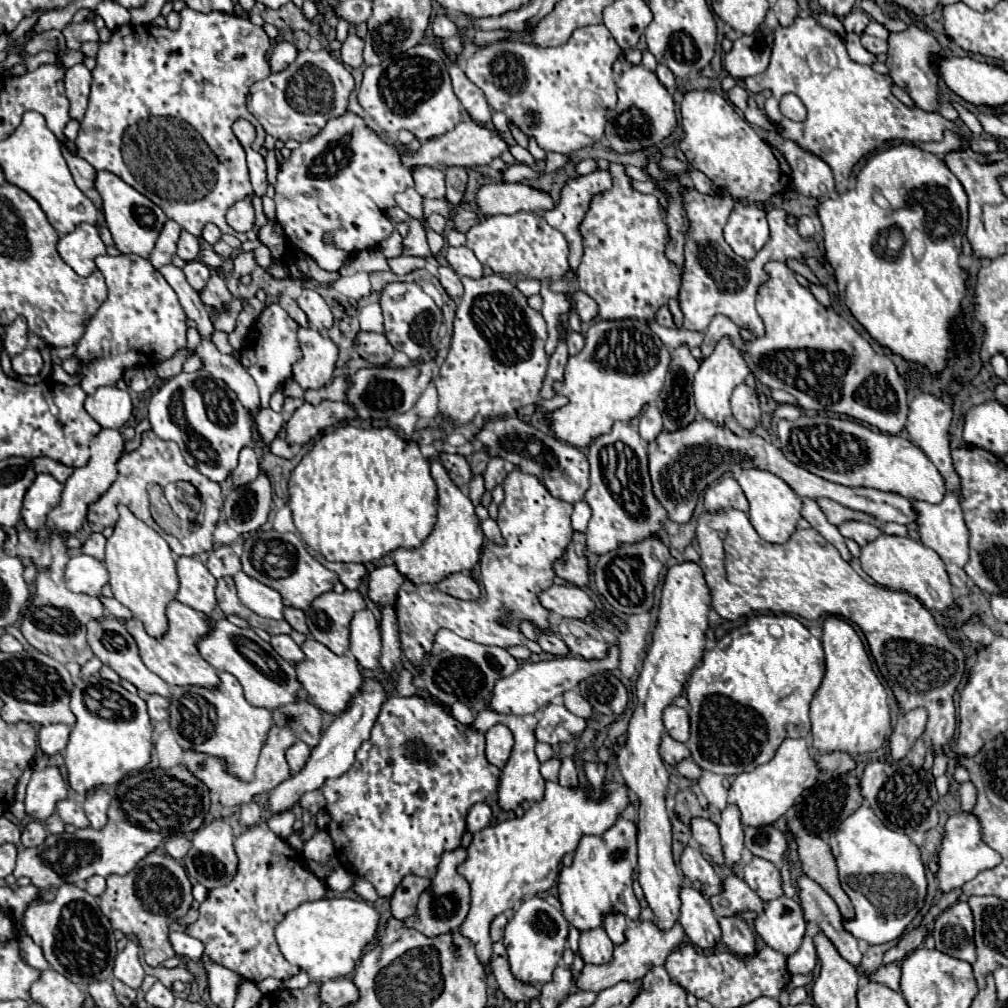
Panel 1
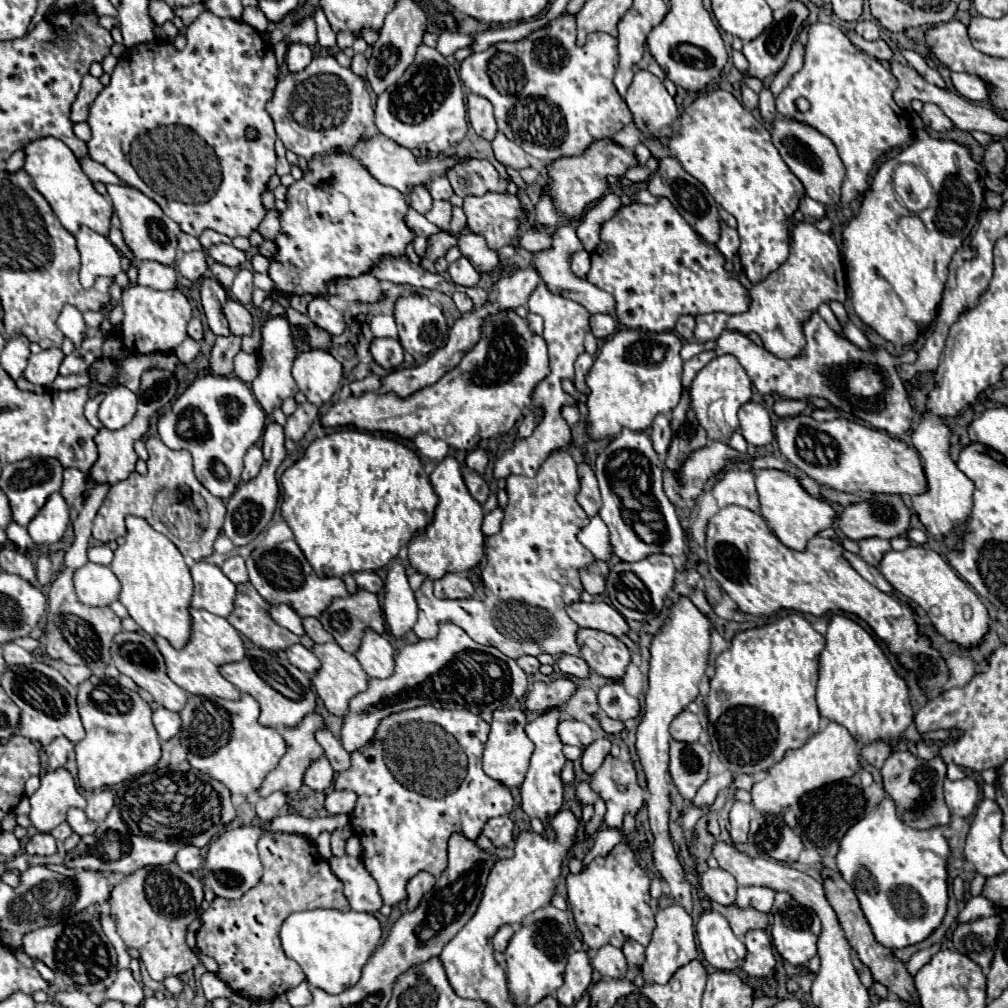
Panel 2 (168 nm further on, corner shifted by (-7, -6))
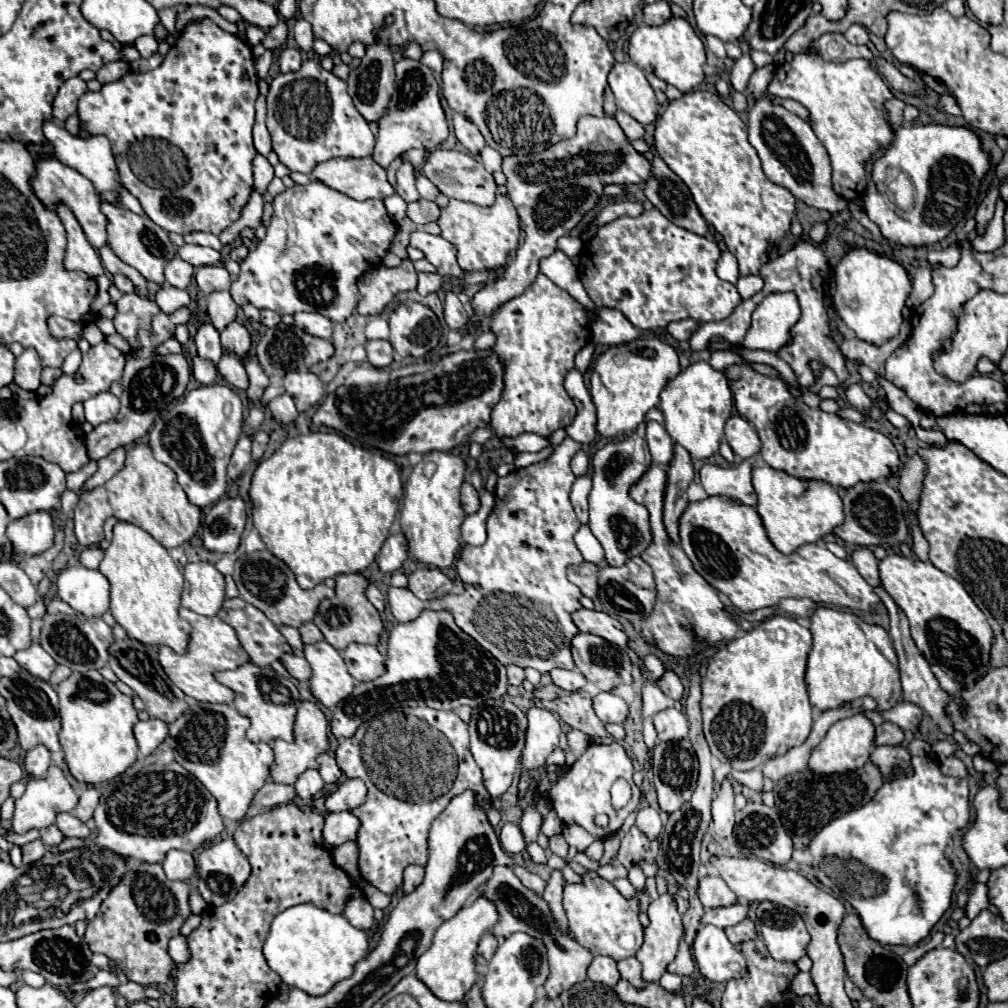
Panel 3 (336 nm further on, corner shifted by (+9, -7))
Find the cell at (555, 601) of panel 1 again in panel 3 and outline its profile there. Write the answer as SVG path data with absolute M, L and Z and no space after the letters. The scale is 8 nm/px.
M580 608L572 614L572 620L580 632L596 634L596 636L600 636L600 638L604 638L604 640L608 640L620 648L624 648L628 644L628 636L624 634L622 624L616 618L608 616L606 612Z

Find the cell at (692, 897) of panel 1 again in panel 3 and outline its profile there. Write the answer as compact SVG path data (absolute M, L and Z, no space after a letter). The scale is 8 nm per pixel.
M702 924L692 944L692 956L702 976L712 982L726 982L746 974L742 952L726 938L722 928Z

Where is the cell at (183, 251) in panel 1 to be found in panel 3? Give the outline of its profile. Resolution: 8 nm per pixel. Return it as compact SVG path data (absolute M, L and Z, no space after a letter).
M178 254L164 268L166 282L176 286L176 288L186 288L192 280L192 274L194 274L194 268L188 262L184 262Z

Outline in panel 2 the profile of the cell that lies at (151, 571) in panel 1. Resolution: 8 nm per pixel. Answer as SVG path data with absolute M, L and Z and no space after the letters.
M126 517L126 527L128 527L128 533L126 533L126 543L120 545L116 551L114 551L114 561L110 565L110 569L114 571L114 575L120 579L122 583L122 593L120 593L120 603L128 609L130 617L148 633L148 635L160 635L160 637L166 637L172 647L176 649L182 649L188 639L190 639L190 631L192 631L192 619L190 619L190 599L192 599L192 575L190 575L190 569L188 565L184 563L184 557L182 553L178 551L178 547L162 533L154 531L152 525L142 519L142 517Z

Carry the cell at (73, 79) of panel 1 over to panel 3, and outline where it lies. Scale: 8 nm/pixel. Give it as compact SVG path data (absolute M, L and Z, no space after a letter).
M78 76L66 80L66 82L60 86L58 96L56 96L56 100L54 100L54 118L56 118L56 122L64 122L68 116L76 114L78 98L80 98L84 92L86 92L86 82L80 80Z

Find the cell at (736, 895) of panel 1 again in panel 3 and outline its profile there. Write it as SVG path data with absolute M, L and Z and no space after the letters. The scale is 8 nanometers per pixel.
M750 918L742 920L740 924L734 924L732 928L724 928L724 932L726 932L726 936L732 944L740 944L744 940L754 940L756 938L756 926L752 924Z

